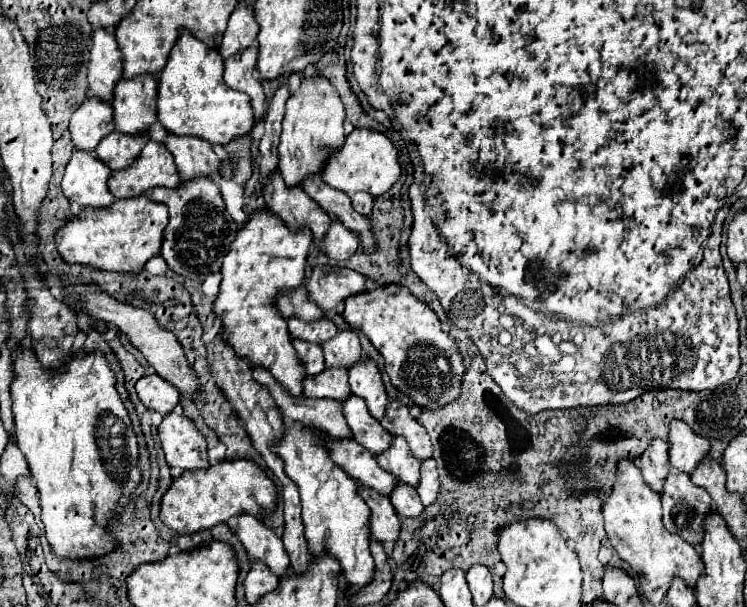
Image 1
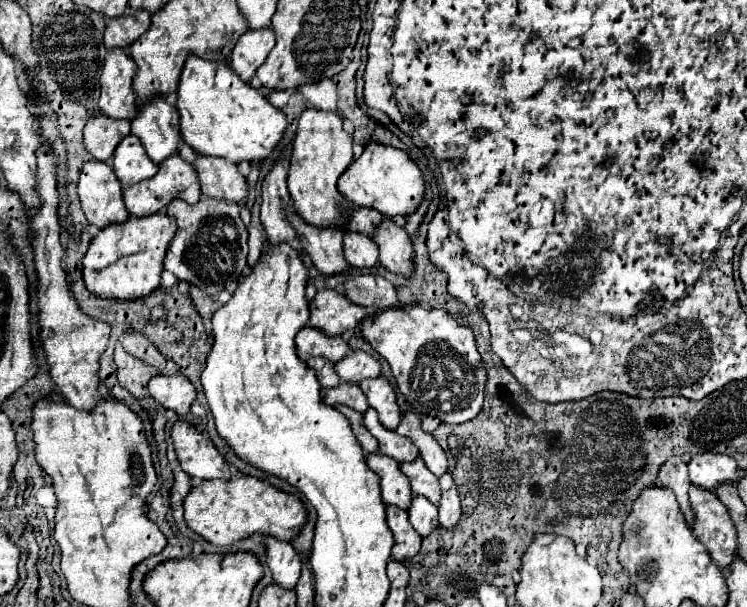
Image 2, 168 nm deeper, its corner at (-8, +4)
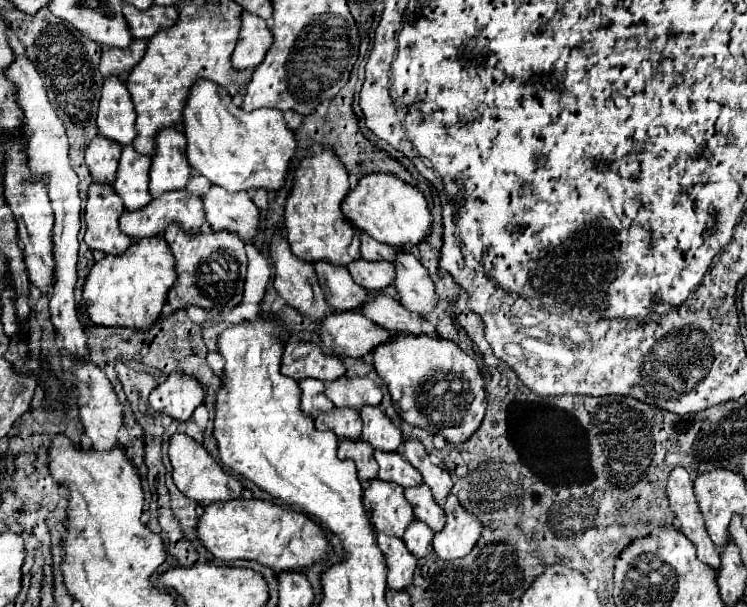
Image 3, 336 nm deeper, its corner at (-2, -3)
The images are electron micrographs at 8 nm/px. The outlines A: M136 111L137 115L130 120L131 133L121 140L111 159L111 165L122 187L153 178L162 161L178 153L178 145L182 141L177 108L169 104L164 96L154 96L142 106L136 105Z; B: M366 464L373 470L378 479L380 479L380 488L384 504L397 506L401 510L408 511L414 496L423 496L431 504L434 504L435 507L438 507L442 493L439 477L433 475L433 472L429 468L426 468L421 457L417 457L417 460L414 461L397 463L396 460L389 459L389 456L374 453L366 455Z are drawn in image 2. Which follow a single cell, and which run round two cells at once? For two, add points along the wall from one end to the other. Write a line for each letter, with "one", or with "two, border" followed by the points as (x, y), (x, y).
A: two, border (131, 133), (137, 137), (148, 156), (158, 166)
B: two, border (400, 463), (400, 470), (408, 479), (410, 490), (414, 495)

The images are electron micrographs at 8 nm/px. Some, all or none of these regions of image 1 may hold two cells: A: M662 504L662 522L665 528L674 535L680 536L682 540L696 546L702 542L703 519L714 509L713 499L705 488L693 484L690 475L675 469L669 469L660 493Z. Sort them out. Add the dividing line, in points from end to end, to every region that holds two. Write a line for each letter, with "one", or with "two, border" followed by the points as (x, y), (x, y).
A: one

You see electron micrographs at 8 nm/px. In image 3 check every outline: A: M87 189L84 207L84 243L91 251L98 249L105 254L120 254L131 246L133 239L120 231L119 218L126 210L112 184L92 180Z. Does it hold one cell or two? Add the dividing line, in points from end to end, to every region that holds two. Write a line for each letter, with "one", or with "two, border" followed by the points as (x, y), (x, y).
A: one

